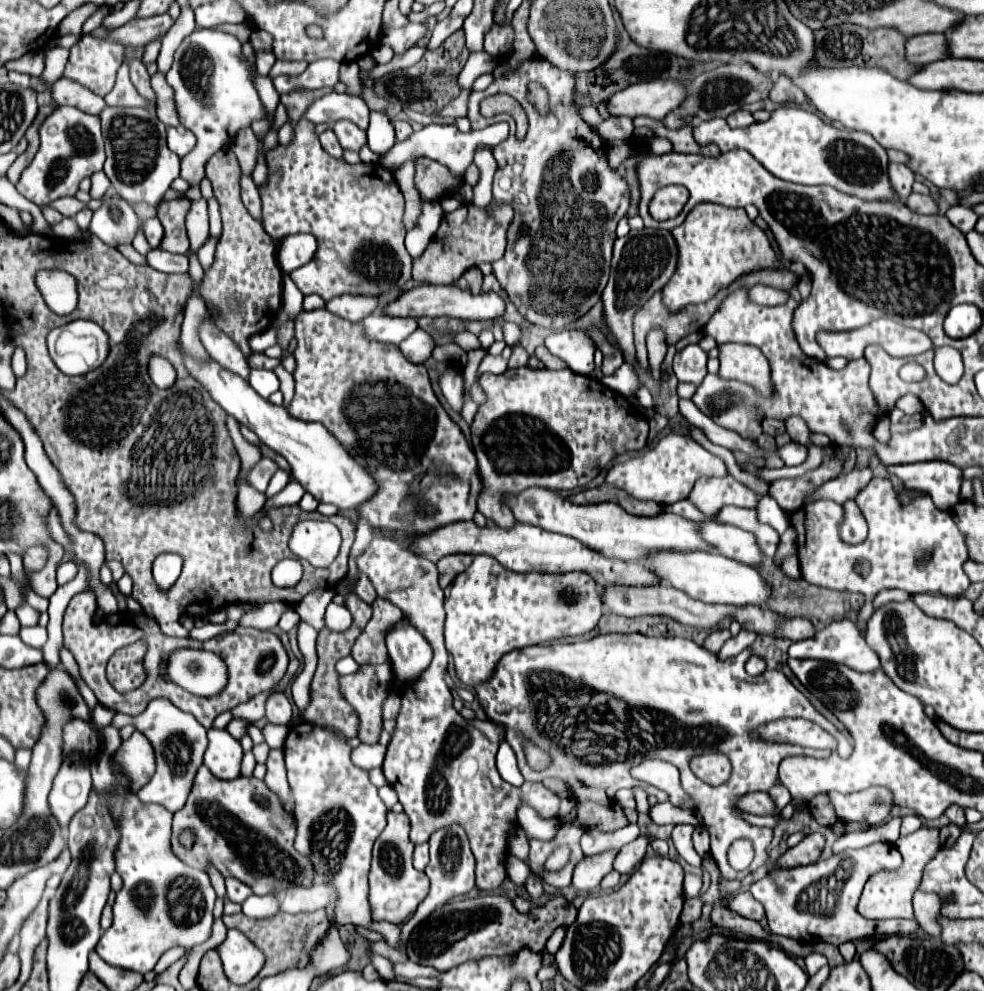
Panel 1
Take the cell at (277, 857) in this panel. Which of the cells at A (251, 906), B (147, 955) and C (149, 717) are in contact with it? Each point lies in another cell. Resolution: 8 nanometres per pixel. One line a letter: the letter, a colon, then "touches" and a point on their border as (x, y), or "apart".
A: touches (263, 894)
B: touches (176, 854)
C: touches (190, 788)

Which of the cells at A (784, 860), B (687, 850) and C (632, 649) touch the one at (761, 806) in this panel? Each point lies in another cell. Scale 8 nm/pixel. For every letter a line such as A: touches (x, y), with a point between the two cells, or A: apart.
A: apart
B: apart
C: touches (745, 795)

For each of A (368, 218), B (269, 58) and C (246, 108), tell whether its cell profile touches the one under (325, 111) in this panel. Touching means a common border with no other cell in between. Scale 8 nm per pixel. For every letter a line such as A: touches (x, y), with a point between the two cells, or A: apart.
A: touches (309, 120)
B: apart
C: apart

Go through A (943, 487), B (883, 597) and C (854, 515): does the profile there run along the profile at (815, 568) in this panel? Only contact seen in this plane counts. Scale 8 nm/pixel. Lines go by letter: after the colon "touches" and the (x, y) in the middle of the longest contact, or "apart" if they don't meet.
A: touches (935, 505)
B: touches (894, 588)
C: touches (866, 523)

